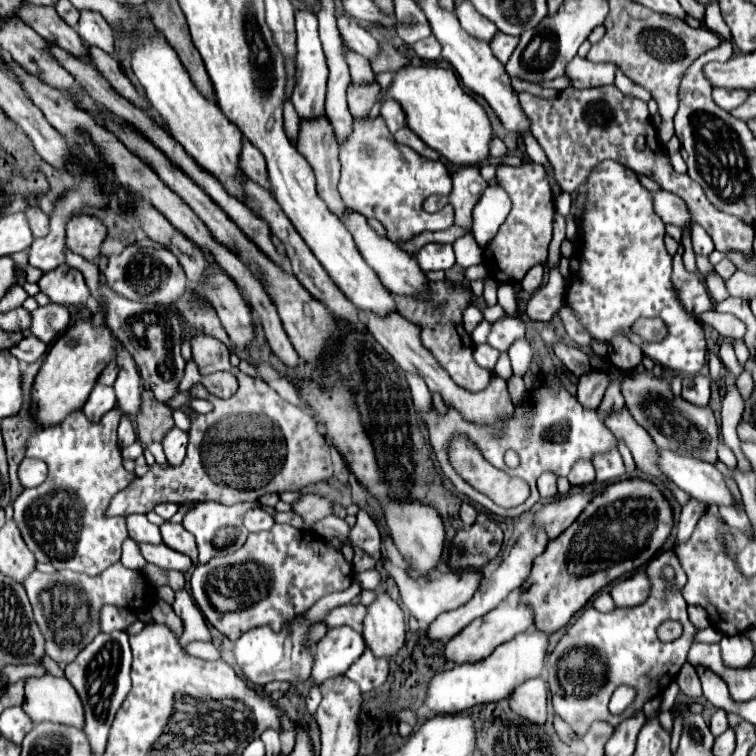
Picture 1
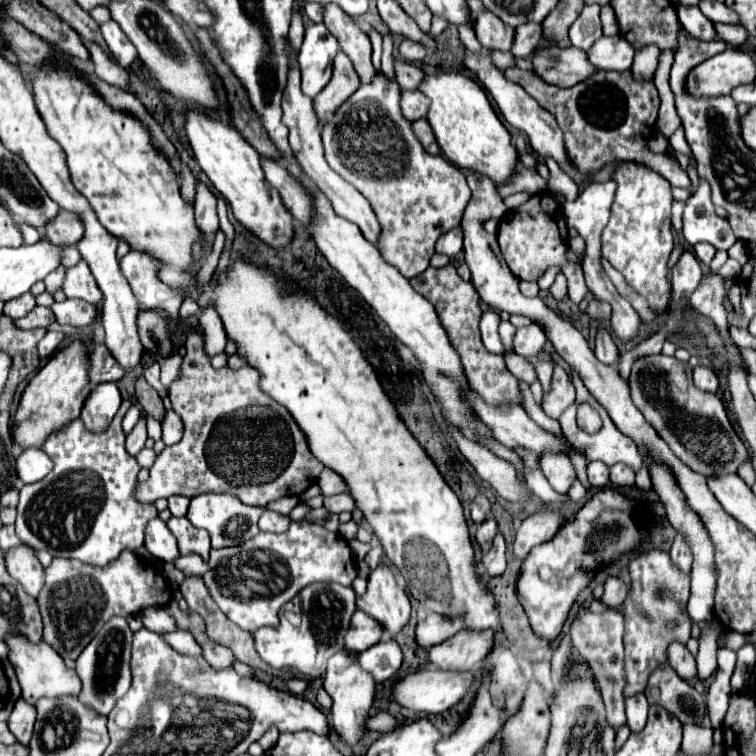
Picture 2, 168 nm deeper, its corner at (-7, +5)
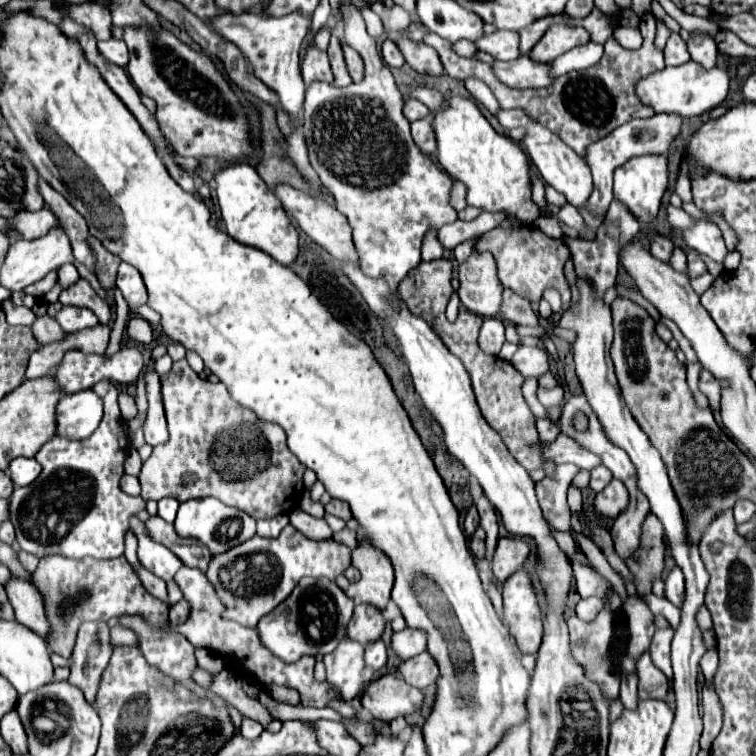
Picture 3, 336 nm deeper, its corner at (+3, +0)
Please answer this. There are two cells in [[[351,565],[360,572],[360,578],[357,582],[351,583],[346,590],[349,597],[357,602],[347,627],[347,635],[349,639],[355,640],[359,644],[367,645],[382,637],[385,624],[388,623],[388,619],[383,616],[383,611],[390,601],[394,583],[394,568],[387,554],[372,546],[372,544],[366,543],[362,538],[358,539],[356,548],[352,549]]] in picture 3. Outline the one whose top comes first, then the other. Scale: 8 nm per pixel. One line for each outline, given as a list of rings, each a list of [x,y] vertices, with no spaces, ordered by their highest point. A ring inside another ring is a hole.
[[[359,538],[356,548],[352,549],[351,565],[360,572],[360,578],[350,584],[346,593],[356,602],[373,604],[384,611],[394,583],[394,568],[389,556]]]
[[[357,602],[347,627],[347,635],[359,644],[367,645],[382,637],[387,623],[388,619],[383,616],[380,608],[366,602]]]

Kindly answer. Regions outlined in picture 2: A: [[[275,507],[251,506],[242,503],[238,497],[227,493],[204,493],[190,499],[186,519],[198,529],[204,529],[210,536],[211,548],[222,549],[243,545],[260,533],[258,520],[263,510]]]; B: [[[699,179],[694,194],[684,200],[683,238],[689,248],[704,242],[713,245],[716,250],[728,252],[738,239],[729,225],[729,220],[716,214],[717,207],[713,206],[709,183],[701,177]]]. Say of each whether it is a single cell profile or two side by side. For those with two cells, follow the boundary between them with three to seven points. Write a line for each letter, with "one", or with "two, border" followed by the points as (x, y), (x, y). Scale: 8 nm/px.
A: one
B: one

